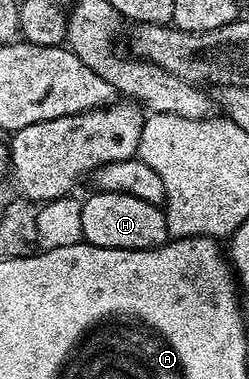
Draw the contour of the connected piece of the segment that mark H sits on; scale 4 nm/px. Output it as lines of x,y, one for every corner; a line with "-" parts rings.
92,193
85,203
79,204
78,225
84,234
83,242
106,249
153,251
155,247
164,246
170,239
167,214
160,207
150,205
150,201
142,201
126,193

